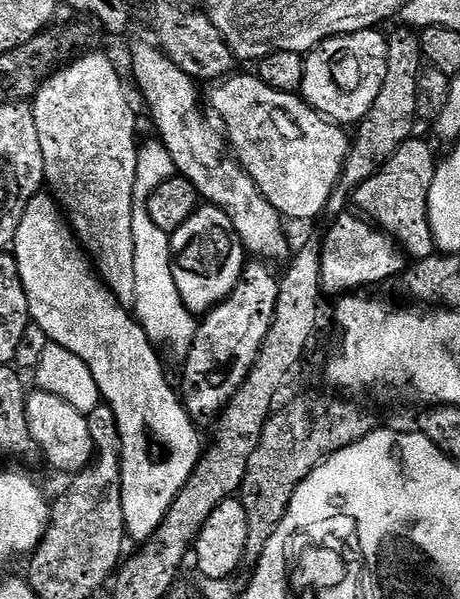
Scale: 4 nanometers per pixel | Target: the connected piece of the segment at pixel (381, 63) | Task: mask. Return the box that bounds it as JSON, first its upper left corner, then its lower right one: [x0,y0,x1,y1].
[299,29,388,127]

